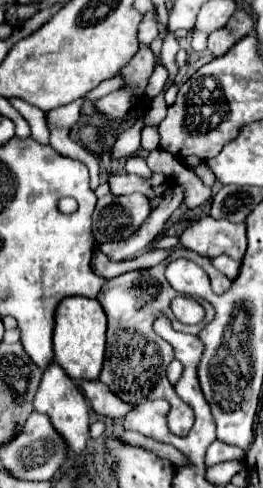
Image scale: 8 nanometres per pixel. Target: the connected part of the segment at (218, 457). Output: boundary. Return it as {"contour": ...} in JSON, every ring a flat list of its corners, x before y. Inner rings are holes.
{"contour":[[216,440,210,444,210,448,206,452,206,466,214,466,214,464,226,462,226,460,240,460,240,458,244,458,242,448,236,448,236,446]]}

